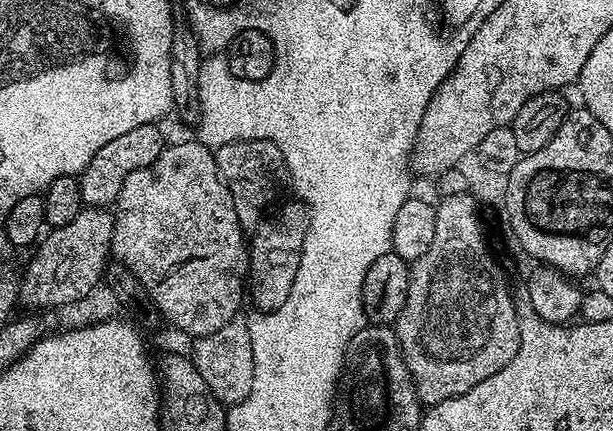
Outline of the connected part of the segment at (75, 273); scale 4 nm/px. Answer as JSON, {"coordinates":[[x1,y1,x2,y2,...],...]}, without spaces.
{"coordinates":[[84,207,73,223,60,229,51,229,38,242,34,250,36,253,21,276,19,301,27,304,26,308,31,311,59,311,62,305,71,305,89,296,95,288,100,288,103,270,112,256,114,226,114,216,106,208]]}

